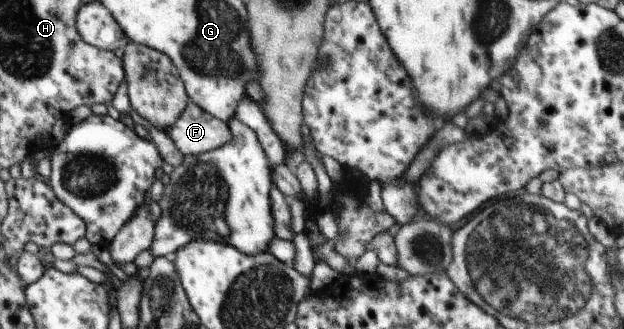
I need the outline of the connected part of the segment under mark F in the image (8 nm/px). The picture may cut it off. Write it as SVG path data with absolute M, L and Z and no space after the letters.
M190 102L180 117L167 129L161 129L184 155L196 157L216 150L232 140L228 122L202 111Z

